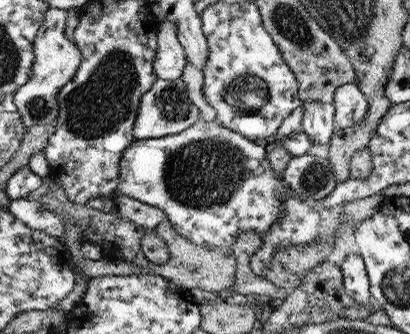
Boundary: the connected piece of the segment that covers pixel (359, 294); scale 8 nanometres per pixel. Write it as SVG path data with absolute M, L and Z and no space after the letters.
M349 255L340 269L343 273L345 292L349 297L353 298L357 304L361 306L371 306L370 282L364 265L364 261L360 255Z

